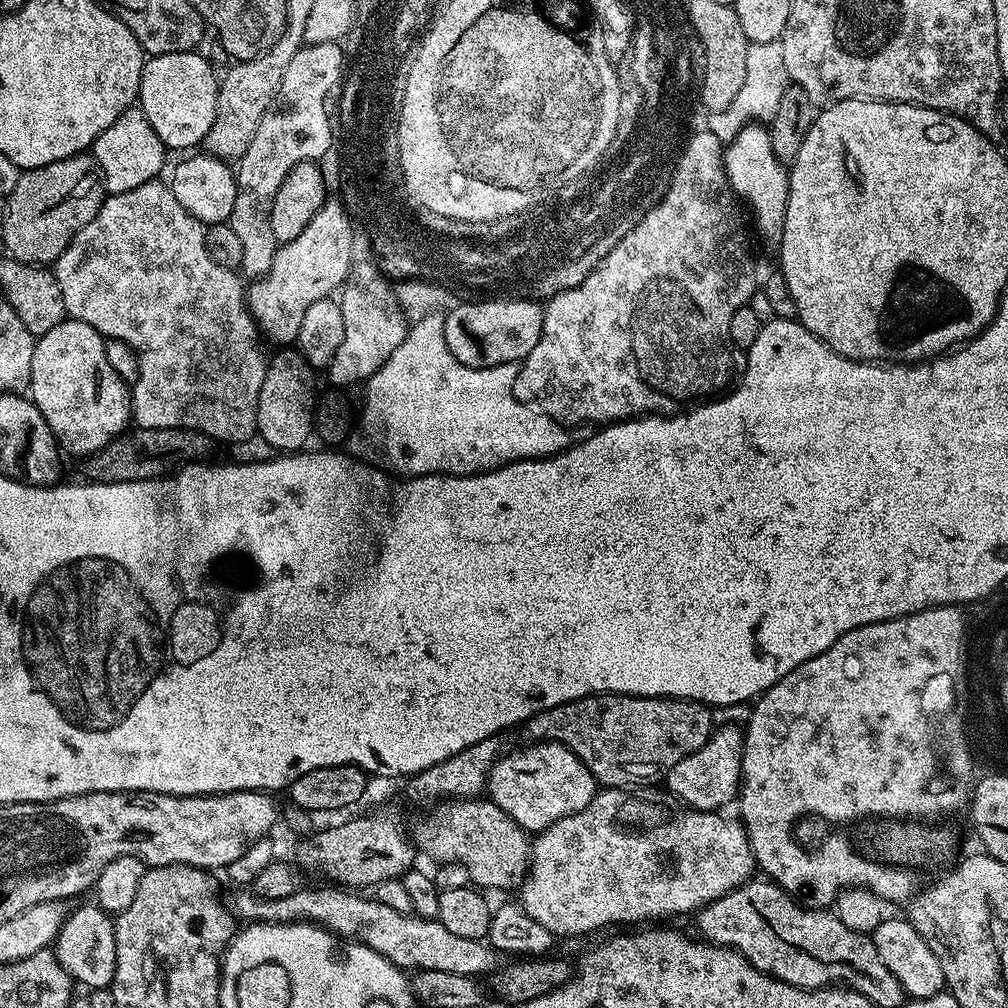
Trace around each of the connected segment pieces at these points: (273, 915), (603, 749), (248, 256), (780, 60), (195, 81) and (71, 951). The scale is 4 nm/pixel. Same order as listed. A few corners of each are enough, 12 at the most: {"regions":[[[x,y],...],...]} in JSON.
{"regions":[[[338,886],[262,899],[251,923],[313,923],[402,970],[489,975],[507,953]],[[601,694],[526,721],[597,785],[663,777],[712,737],[693,700]],[[339,43],[305,44],[235,165],[238,268],[265,276],[286,174],[327,157]],[[780,40],[749,44],[746,82],[707,127],[721,142],[771,121],[789,83]],[[199,51],[148,56],[138,107],[165,149],[203,145],[220,80]],[[90,902],[56,935],[59,964],[79,985],[111,987],[113,917]]]}

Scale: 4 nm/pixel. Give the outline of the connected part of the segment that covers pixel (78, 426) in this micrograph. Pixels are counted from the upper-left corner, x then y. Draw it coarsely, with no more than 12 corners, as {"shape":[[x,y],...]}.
{"shape":[[65,318],[32,346],[30,399],[65,453],[129,427],[105,337]]}

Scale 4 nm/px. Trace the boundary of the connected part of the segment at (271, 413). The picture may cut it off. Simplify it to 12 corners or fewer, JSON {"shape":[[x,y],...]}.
{"shape":[[295,347],[269,359],[256,431],[280,454],[314,432],[314,369]]}

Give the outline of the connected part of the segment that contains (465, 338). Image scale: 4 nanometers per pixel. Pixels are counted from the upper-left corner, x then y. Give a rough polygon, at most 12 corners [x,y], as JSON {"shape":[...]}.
{"shape":[[460,302],[448,349],[471,368],[522,362],[538,346],[543,303]]}

